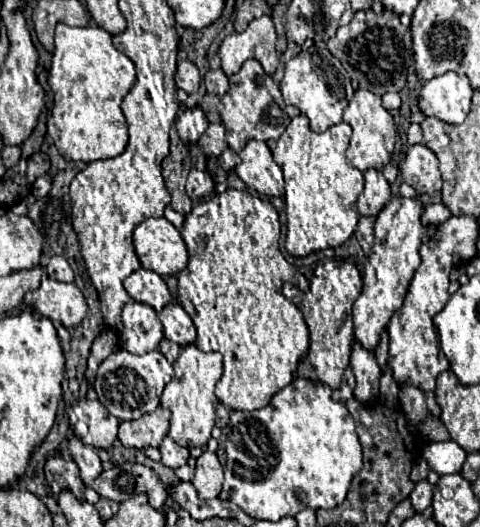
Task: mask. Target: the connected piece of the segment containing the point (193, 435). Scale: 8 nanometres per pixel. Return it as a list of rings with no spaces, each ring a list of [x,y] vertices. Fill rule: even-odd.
[[[186,345],[176,363],[174,377],[164,387],[160,396],[160,405],[170,409],[170,431],[168,435],[184,447],[204,447],[210,441],[210,431],[214,427],[216,405],[218,399],[214,395],[214,387],[222,377],[222,355],[220,353],[204,353],[196,345]]]

